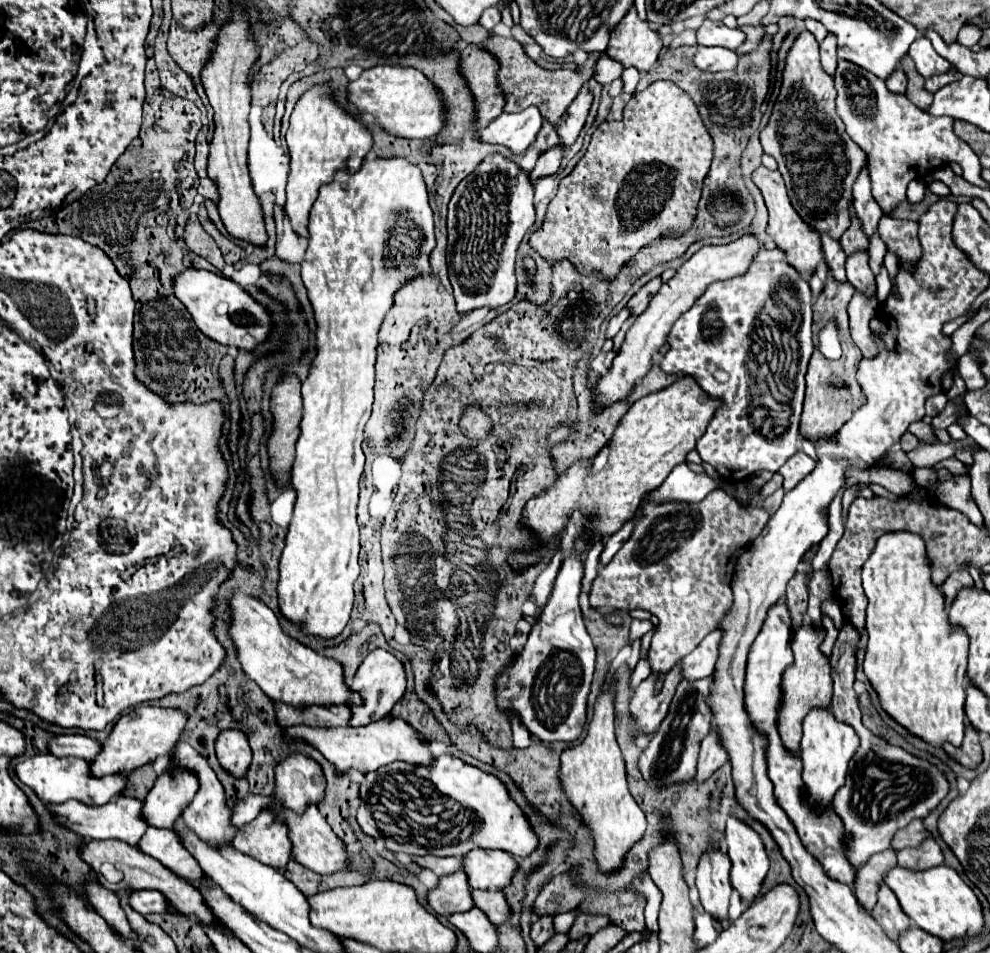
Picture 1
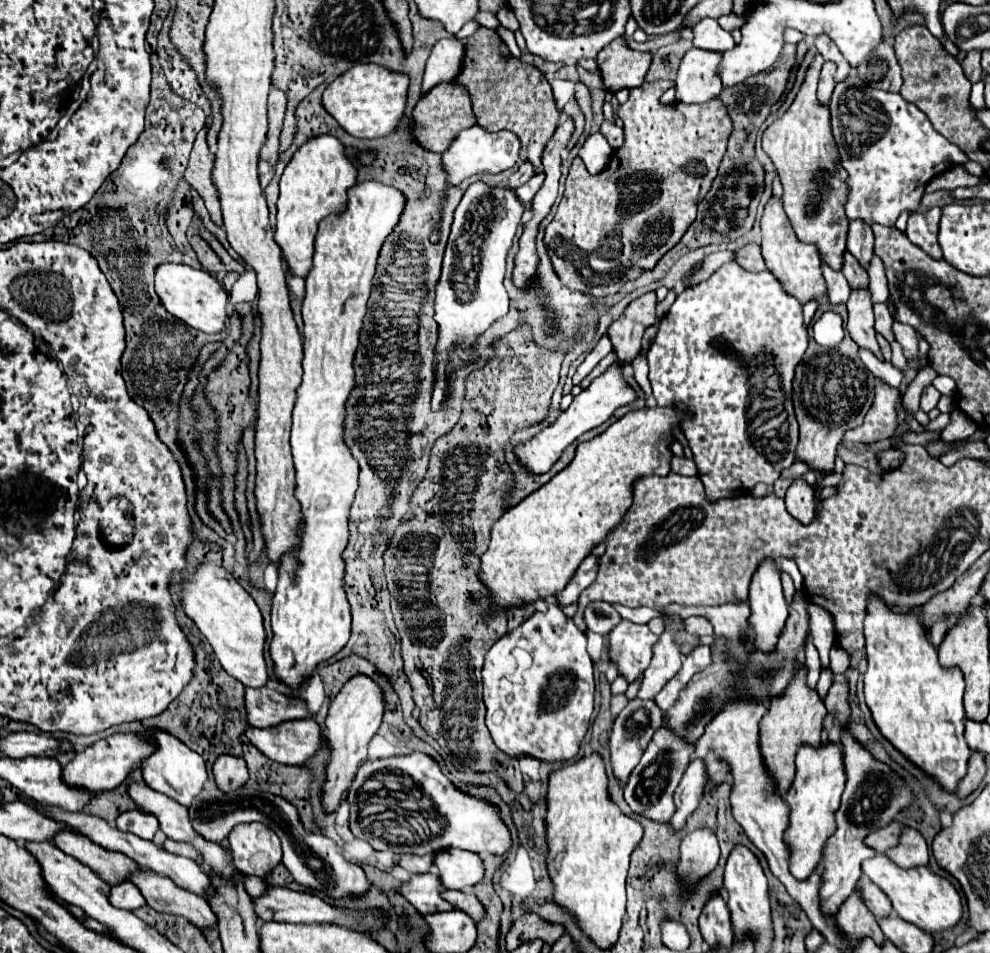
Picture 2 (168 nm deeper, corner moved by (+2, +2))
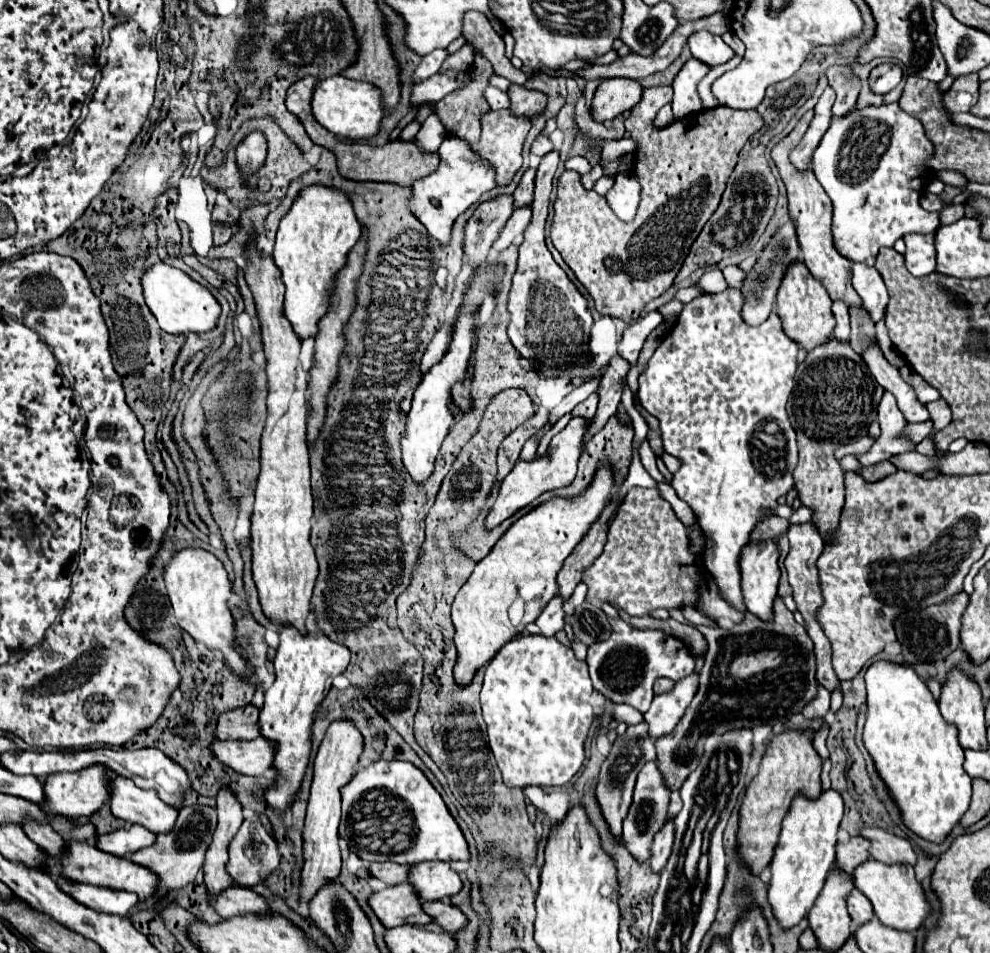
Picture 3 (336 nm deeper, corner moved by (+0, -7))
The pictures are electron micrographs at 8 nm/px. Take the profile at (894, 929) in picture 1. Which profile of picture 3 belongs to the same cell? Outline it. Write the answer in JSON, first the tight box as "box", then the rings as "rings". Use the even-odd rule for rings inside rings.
{"box":[848,890,876,928],"rings":[[[854,890],[848,896],[848,912],[852,918],[852,928],[860,928],[864,922],[870,922],[872,918],[876,918],[876,914],[872,914],[872,904],[868,902],[868,898],[864,898],[864,894],[860,894],[860,890]]]}

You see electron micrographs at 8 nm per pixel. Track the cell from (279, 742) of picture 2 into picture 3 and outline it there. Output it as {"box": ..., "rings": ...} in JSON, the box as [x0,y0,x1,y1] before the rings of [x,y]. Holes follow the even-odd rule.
{"box":[212,738,272,776],"rings":[[[256,738],[250,742],[240,742],[240,740],[226,740],[226,742],[214,742],[212,744],[214,756],[230,766],[232,770],[248,776],[272,776],[272,742],[264,742],[264,738]]]}

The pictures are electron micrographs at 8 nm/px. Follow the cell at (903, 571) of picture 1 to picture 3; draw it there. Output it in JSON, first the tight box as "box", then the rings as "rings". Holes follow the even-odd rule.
{"box":[864,660,972,842],"rings":[[[878,660],[866,670],[866,690],[868,690],[868,710],[866,710],[866,724],[864,724],[864,746],[874,758],[876,770],[880,778],[890,788],[892,798],[896,800],[904,824],[918,836],[942,842],[954,824],[964,816],[970,794],[972,794],[972,778],[964,770],[964,750],[956,738],[956,728],[944,722],[940,714],[938,702],[928,690],[926,682],[916,674],[916,670],[908,664],[898,664],[892,660]]]}

